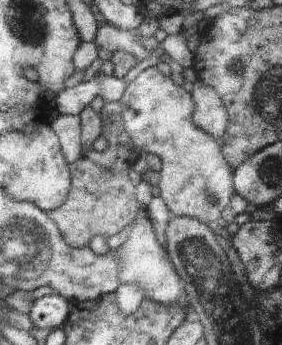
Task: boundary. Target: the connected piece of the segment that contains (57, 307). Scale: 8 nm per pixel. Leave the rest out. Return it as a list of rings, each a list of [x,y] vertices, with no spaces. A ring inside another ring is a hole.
[[[58,294],[44,296],[36,300],[30,315],[36,328],[64,327],[71,316],[71,299]]]

